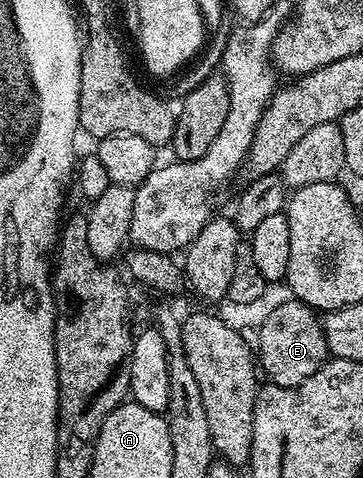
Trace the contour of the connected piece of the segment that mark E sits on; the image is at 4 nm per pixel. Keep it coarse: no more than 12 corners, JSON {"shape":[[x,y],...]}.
{"shape":[[287,297],[259,327],[257,363],[297,388],[328,359],[315,308]]}

